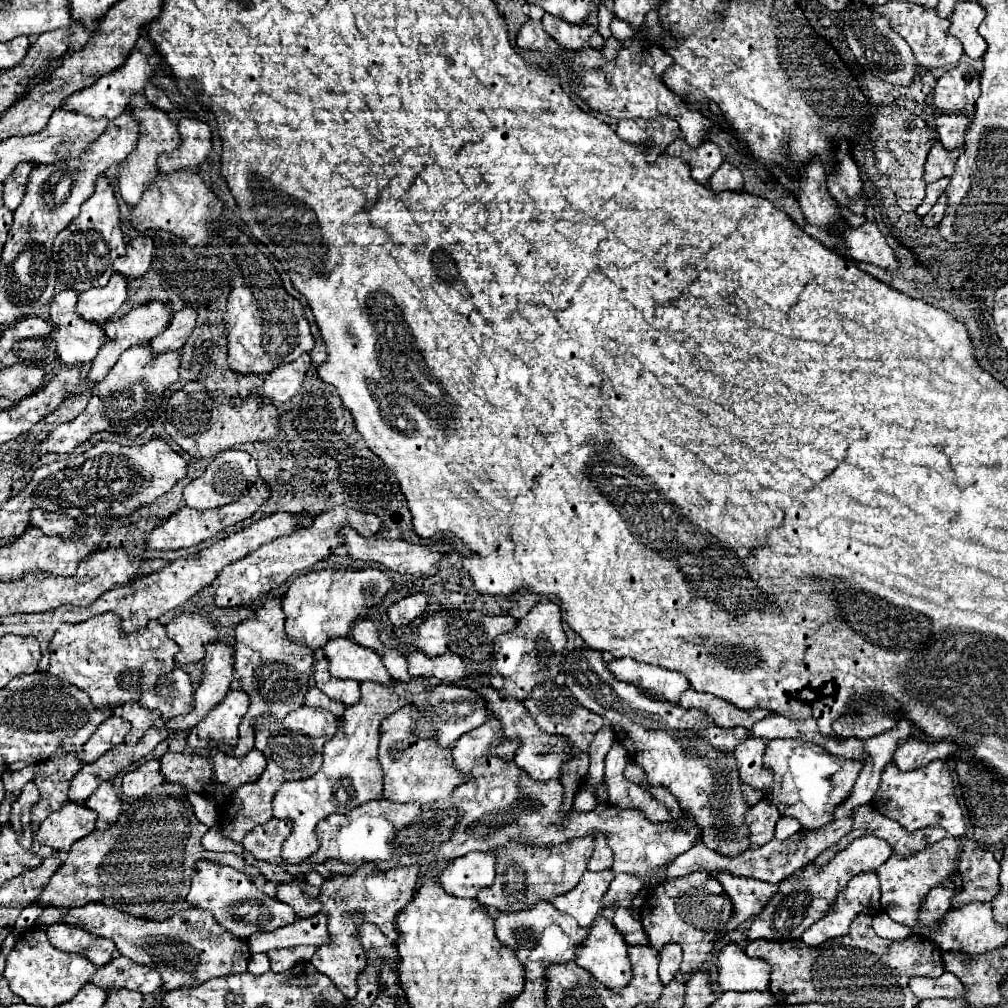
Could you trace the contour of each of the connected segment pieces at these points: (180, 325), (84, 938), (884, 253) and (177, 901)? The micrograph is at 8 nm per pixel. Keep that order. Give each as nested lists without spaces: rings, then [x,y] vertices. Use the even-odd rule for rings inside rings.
[[[191,308],[175,312],[171,316],[169,326],[159,336],[149,340],[151,352],[153,354],[161,354],[161,352],[179,350],[185,344],[185,340],[189,338],[189,334],[191,334],[191,330],[195,326],[195,318],[197,318],[197,314]]]
[[[65,922],[49,926],[47,936],[49,936],[49,942],[53,946],[57,946],[59,950],[83,954],[85,958],[89,958],[89,962],[93,962],[97,966],[107,964],[117,950],[109,938],[95,936],[95,934],[83,930],[81,926],[71,926]]]
[[[865,222],[857,230],[849,228],[841,236],[835,236],[835,238],[847,242],[845,254],[857,262],[875,264],[883,270],[897,270],[899,268],[899,260],[895,256],[895,250],[885,242],[885,238],[879,232],[875,222]]]
[[[161,784],[157,790],[149,792],[147,796],[139,798],[137,804],[127,804],[123,814],[121,814],[121,824],[113,824],[105,832],[93,830],[85,838],[77,840],[69,854],[67,860],[61,864],[61,868],[51,876],[49,884],[45,886],[45,898],[39,900],[39,906],[61,906],[61,908],[79,908],[89,902],[101,902],[111,908],[121,908],[121,912],[129,912],[131,916],[139,918],[163,918],[163,914],[175,914],[185,908],[185,894],[189,892],[189,874],[191,868],[195,866],[197,860],[231,860],[231,866],[237,870],[243,870],[255,884],[257,888],[275,897],[277,886],[275,882],[269,882],[263,878],[258,868],[247,865],[241,856],[235,854],[215,854],[207,852],[201,846],[203,834],[209,830],[209,826],[201,824],[193,808],[187,800],[187,792],[177,786],[177,784]]]

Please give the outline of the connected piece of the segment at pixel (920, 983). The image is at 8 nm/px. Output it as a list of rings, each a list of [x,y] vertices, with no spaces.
[[[943,972],[939,978],[931,976],[915,976],[909,980],[909,988],[913,996],[925,998],[957,998],[961,996],[961,982],[955,974]]]

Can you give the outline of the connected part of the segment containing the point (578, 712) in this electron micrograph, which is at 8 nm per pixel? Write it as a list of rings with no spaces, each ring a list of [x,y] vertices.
[[[545,682],[545,686],[539,686],[537,690],[533,690],[533,698],[523,700],[523,704],[533,714],[541,730],[549,734],[567,736],[573,742],[573,746],[579,750],[587,750],[589,742],[593,740],[593,734],[605,724],[605,720],[599,714],[593,714],[587,708],[583,708],[577,702],[577,698],[573,698],[571,690],[565,684],[557,684],[557,682]]]

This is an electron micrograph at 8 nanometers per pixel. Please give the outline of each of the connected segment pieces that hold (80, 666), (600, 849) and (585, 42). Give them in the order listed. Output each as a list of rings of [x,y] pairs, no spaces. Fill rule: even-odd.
[[[113,612],[97,614],[85,622],[63,624],[49,644],[49,672],[87,692],[97,708],[119,708],[127,702],[139,702],[141,694],[175,668],[177,642],[167,638],[165,626],[151,620],[147,626],[123,634],[121,618]]]
[[[599,838],[595,840],[595,850],[593,850],[593,856],[589,860],[589,870],[603,870],[603,868],[609,868],[613,862],[613,852],[609,850],[609,846],[599,846]]]
[[[593,6],[589,12],[589,20],[581,26],[574,26],[561,18],[553,18],[549,14],[543,16],[543,26],[549,36],[557,38],[561,46],[568,50],[590,48],[589,39],[598,30],[598,7]],[[594,17],[594,18],[593,18]]]

